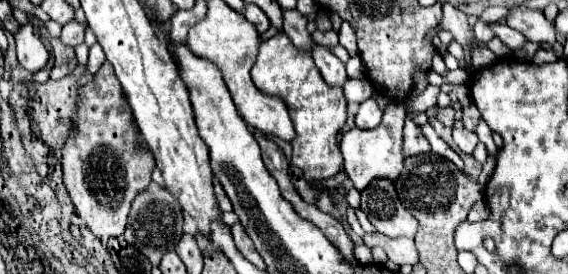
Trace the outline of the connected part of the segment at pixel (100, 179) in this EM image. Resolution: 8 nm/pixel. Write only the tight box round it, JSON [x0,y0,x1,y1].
[62,61,154,243]

